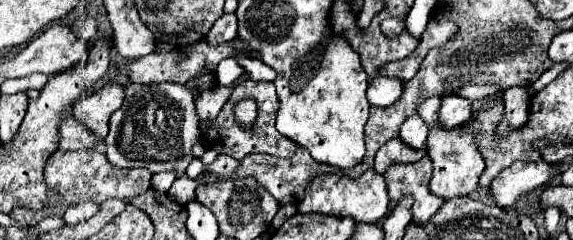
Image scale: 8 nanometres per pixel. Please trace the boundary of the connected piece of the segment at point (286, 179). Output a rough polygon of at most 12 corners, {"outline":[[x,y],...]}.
{"outline":[[307,149],[251,153],[231,177],[255,177],[281,205],[299,205],[313,177],[337,169]]}

